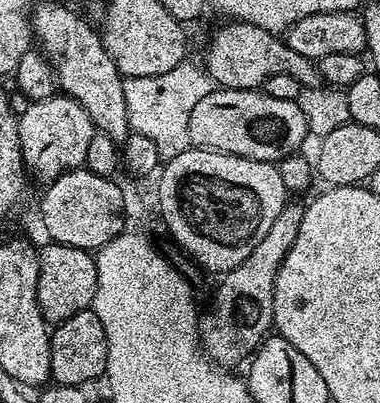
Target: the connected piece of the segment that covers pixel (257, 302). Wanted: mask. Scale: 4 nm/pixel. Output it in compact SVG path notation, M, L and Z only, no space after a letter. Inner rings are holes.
M288 202L281 210L281 214L277 214L277 222L273 222L273 226L269 226L269 234L265 234L265 238L261 238L261 242L257 242L253 254L249 254L249 258L245 258L245 262L241 262L241 266L222 273L220 280L223 281L220 282L219 289L216 290L215 297L211 300L212 312L204 311L198 323L201 348L211 363L220 365L227 370L234 369L234 364L241 363L243 359L244 363L272 331L275 322L273 318L273 286L277 282L277 270L281 270L285 254L289 254L289 246L293 246L293 242L297 242L303 209L302 203Z

